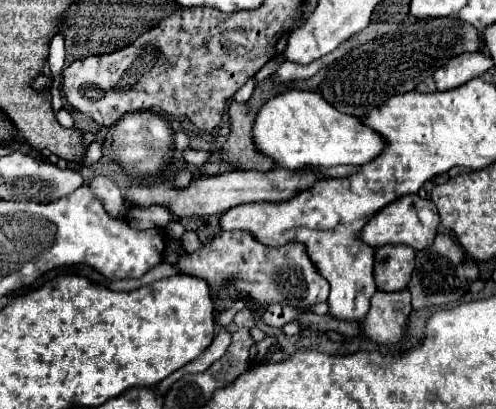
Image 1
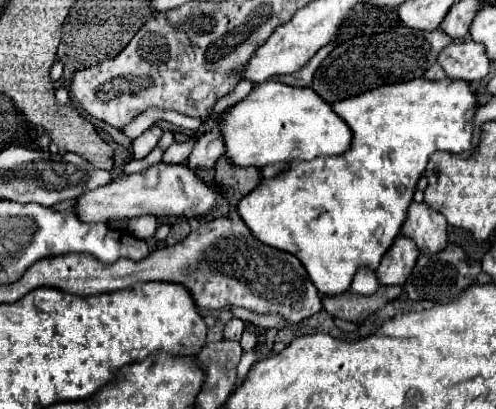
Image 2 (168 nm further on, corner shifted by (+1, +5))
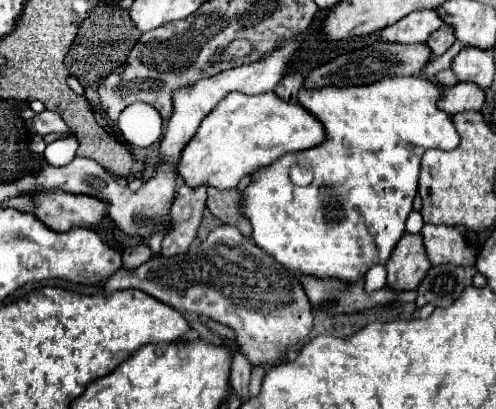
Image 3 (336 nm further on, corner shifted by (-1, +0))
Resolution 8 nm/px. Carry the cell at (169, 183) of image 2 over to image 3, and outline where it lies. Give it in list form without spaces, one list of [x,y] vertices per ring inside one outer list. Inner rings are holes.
[[[38,190],[34,194],[36,200],[36,218],[40,218],[48,228],[56,230],[56,232],[66,232],[78,226],[90,228],[100,224],[102,220],[108,218],[108,202],[100,200],[100,198],[92,198],[92,196],[82,196],[82,194],[70,194],[64,190]]]

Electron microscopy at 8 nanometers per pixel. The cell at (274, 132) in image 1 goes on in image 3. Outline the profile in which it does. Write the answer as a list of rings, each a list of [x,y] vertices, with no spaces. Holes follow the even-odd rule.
[[[232,92],[204,122],[200,124],[194,138],[182,150],[178,162],[178,174],[188,186],[214,186],[220,190],[236,188],[238,182],[256,172],[258,168],[270,166],[288,152],[300,152],[320,146],[326,140],[322,122],[300,104],[282,100],[276,92],[264,92],[248,96]]]

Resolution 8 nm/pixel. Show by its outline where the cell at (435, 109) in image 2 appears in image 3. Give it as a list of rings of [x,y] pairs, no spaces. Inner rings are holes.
[[[386,78],[372,86],[352,86],[348,90],[306,90],[302,88],[298,100],[312,112],[326,128],[326,142],[312,150],[286,154],[272,166],[256,170],[254,182],[244,190],[242,214],[252,222],[252,238],[256,246],[272,254],[288,270],[314,278],[338,278],[344,282],[360,280],[374,264],[386,264],[394,246],[404,234],[406,218],[412,210],[412,200],[418,190],[418,176],[422,156],[430,148],[454,150],[460,144],[460,134],[452,116],[438,108],[442,86],[416,78]],[[298,162],[310,162],[316,170],[316,182],[310,186],[296,186],[290,180],[290,168]]]

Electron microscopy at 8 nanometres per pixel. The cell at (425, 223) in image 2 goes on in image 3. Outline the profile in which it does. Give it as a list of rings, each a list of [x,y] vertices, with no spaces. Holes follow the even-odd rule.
[[[424,224],[420,234],[424,238],[424,248],[432,266],[474,264],[474,250],[464,242],[464,236],[456,228]]]

